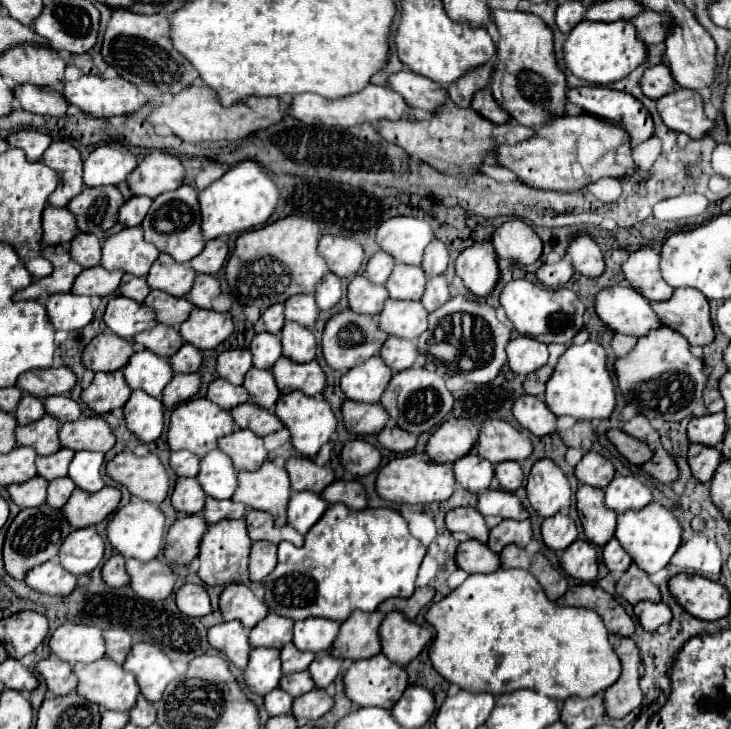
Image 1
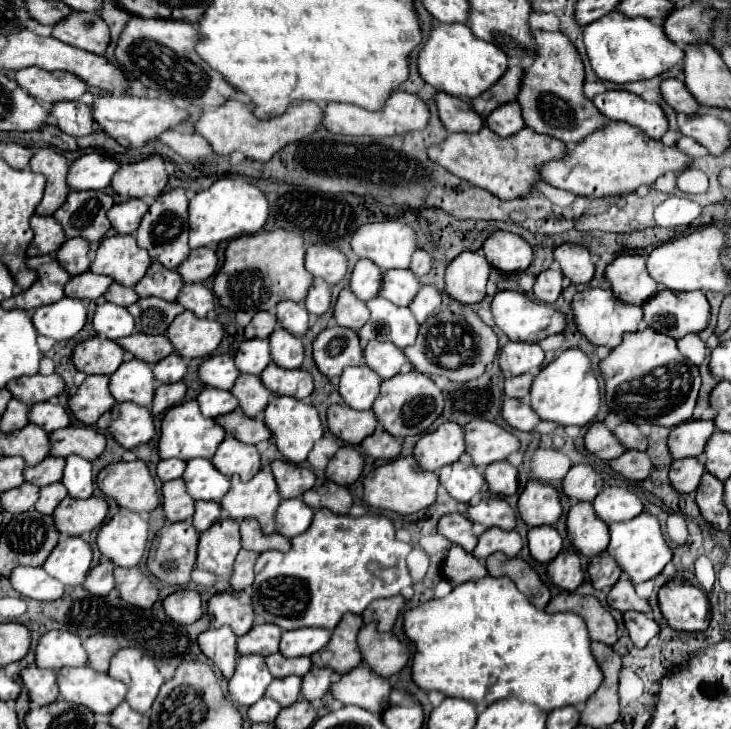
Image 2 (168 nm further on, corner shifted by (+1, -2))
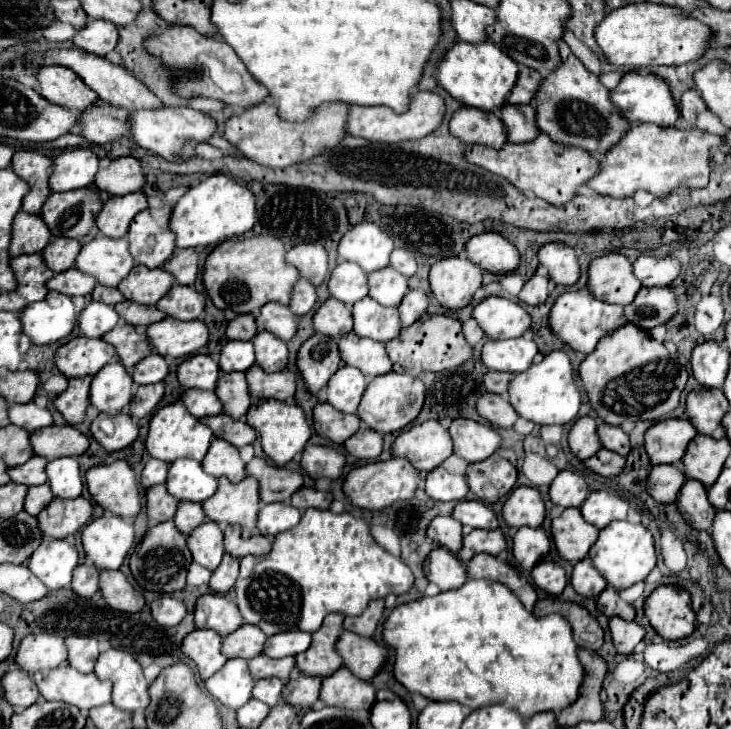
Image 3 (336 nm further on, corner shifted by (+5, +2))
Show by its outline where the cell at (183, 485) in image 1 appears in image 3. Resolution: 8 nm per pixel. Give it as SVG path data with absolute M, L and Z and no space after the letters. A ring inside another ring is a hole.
M153 485L151 489L147 489L147 517L149 517L149 525L157 525L161 521L169 521L175 517L179 507L179 501L169 495L167 485Z

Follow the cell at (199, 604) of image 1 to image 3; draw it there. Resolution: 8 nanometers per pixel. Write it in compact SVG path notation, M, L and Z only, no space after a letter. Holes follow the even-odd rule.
M161 595L151 603L151 613L159 625L173 627L183 621L183 617L187 615L187 607L173 595Z

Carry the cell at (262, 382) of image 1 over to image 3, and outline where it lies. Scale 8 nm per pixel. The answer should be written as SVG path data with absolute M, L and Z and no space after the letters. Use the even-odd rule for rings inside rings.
M223 373L215 393L223 401L225 413L233 415L233 419L241 419L247 415L251 407L251 395L245 373Z

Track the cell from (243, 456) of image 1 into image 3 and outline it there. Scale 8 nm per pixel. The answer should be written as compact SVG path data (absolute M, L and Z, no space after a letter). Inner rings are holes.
M217 437L213 439L201 465L209 475L213 477L225 475L233 483L247 477L247 469L239 457L239 449L233 447L231 443L225 443L225 439L217 439Z

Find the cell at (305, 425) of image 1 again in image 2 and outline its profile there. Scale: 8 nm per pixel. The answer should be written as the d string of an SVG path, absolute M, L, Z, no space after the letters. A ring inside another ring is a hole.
M273 395L273 399L269 401L269 405L263 411L263 421L269 427L269 431L273 431L275 447L291 463L305 461L309 451L313 449L313 443L323 437L323 425L321 425L321 419L317 415L317 409L309 403L303 403L303 401L293 399L293 397Z

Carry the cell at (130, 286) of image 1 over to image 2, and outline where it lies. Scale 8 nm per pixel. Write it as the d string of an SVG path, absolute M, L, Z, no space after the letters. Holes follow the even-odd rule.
M111 283L107 289L107 295L103 295L103 297L115 305L121 305L121 307L129 307L139 299L139 295L131 287L123 287L119 283Z

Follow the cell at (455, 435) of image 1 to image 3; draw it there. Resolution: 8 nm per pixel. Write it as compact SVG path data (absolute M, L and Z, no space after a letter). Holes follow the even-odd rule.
M425 421L403 431L393 443L393 455L407 457L419 471L439 467L453 453L449 429L439 421Z

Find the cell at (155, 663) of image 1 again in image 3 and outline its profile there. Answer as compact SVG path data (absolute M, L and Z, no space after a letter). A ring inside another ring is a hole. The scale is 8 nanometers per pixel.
M107 649L99 655L95 663L95 675L101 679L109 679L113 683L113 705L117 705L123 711L137 711L145 709L149 705L149 681L143 675L143 667L137 663L137 659L129 651L121 649Z

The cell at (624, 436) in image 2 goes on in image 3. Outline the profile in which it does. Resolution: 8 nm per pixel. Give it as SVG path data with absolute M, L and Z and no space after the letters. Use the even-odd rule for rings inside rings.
M601 423L597 427L597 435L603 443L605 449L611 449L623 457L627 457L629 453L629 435L621 429L621 427L615 427L615 425L609 425L609 423Z

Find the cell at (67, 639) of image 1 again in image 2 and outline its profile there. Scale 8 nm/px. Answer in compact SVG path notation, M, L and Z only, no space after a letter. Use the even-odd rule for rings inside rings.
M49 631L39 637L35 649L35 663L41 669L81 667L87 663L87 653L81 639L69 631Z

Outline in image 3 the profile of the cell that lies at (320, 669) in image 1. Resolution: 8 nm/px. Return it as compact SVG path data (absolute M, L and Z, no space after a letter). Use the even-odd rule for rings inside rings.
M301 675L299 679L291 679L285 685L283 699L293 707L311 707L319 699L319 689L321 689L321 677Z

